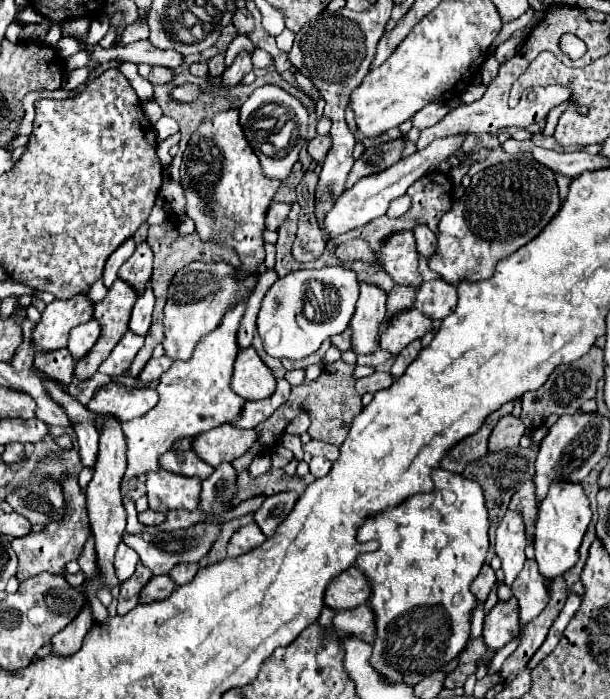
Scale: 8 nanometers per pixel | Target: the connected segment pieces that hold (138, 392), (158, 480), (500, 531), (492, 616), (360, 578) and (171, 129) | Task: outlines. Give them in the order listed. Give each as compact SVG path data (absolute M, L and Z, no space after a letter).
M109 383L101 387L85 407L95 415L113 417L123 423L135 417L143 417L157 405L157 399L157 391L151 387L127 391L123 387L117 387L115 383Z
M159 469L147 475L145 485L147 485L149 507L153 511L163 513L177 507L193 511L199 507L201 481L195 477L185 477L185 475Z
M507 511L497 527L495 553L505 573L503 583L511 585L525 563L525 523L517 511Z
M515 597L507 601L497 601L497 605L485 615L483 639L489 649L505 647L519 631L519 609Z
M349 567L347 571L331 579L331 583L327 585L325 605L335 611L353 609L367 603L369 597L371 597L369 579L357 567Z
M161 117L153 127L155 127L157 141L163 141L163 139L167 139L167 137L171 137L171 135L175 135L175 133L179 132L177 121L171 119L171 117Z

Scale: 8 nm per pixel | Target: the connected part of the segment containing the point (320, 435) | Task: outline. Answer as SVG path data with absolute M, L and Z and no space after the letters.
M343 359L331 363L325 367L325 371L319 375L317 381L309 381L305 379L301 385L293 387L291 391L291 397L263 423L259 423L255 427L255 431L261 435L259 437L259 443L255 443L255 447L245 453L243 457L235 459L233 461L233 467L235 469L245 469L249 467L249 463L253 461L255 455L259 455L263 449L271 449L277 445L277 441L281 439L281 435L285 433L285 427L287 423L293 419L293 415L299 413L301 407L305 407L311 415L311 427L309 427L309 435L311 439L317 439L317 441L325 441L325 443L333 443L333 445L341 445L345 441L345 435L349 433L349 427L355 419L355 415L361 413L363 405L361 405L361 395L355 391L355 377L353 377L353 371L355 371L355 365L347 365Z

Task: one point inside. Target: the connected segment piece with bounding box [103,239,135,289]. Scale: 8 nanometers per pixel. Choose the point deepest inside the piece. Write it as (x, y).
(119, 257)

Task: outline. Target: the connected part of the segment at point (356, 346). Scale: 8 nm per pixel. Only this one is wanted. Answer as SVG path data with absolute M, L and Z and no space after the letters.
M359 283L359 285L361 285L361 295L357 301L355 315L351 319L351 329L353 329L351 349L359 355L367 355L379 347L377 331L385 319L387 293L373 283Z

